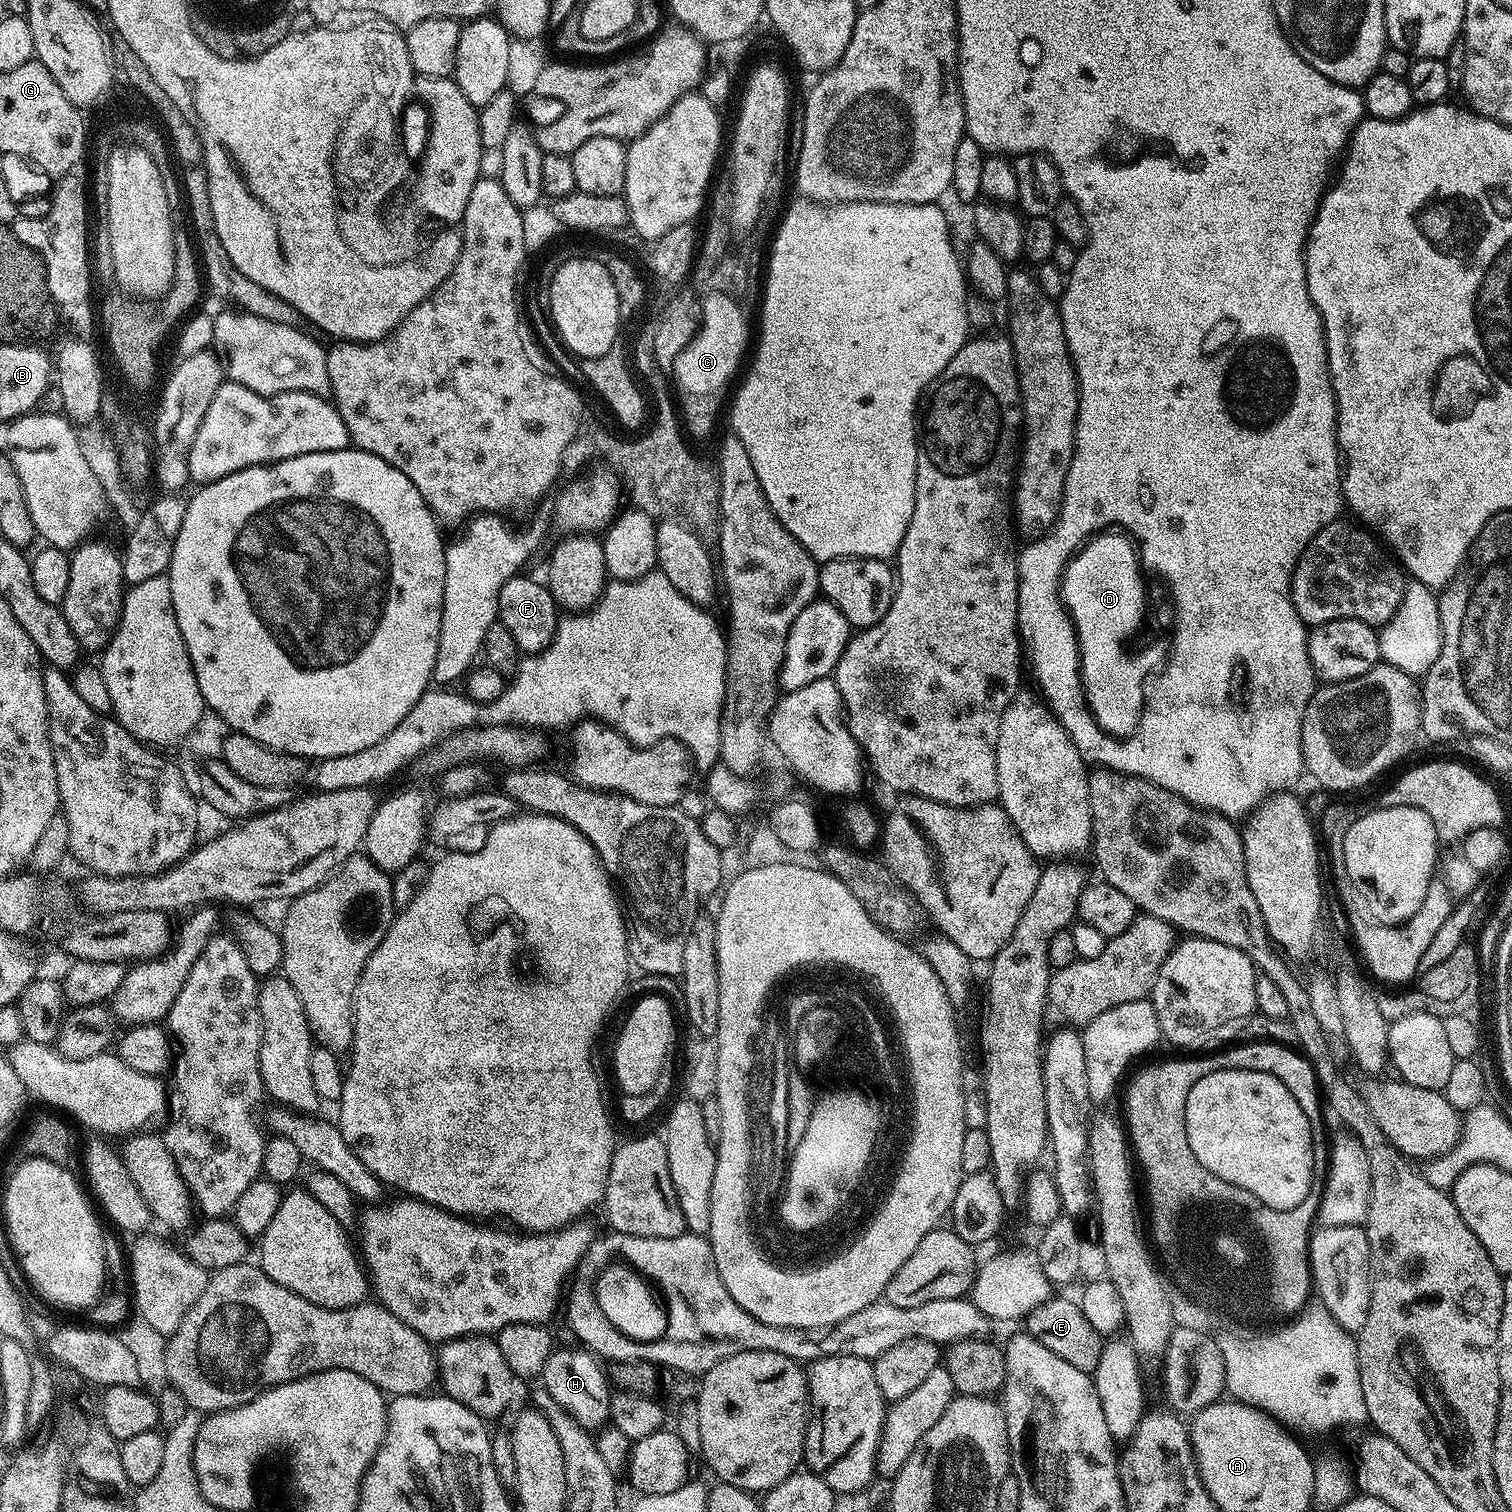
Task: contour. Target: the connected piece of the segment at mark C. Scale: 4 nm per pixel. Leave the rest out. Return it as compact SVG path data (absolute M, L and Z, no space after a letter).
M710 291L700 302L700 313L700 328L695 338L680 352L672 371L680 418L690 438L704 438L713 430L728 382L737 370L748 344L746 318L739 304L728 293Z

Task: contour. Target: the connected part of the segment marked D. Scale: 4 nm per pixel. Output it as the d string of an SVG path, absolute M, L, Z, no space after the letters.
M1104 530L1093 535L1068 561L1064 579L1060 581L1064 606L1068 609L1068 617L1076 628L1076 641L1080 644L1080 678L1084 685L1084 699L1088 701L1088 708L1103 732L1121 738L1133 736L1140 725L1144 713L1146 685L1153 673L1165 663L1170 652L1167 643L1153 642L1143 654L1137 654L1131 660L1124 657L1123 648L1120 648L1123 636L1127 636L1132 628L1136 628L1136 620L1140 620L1140 599L1146 595L1140 568L1142 569L1142 561L1133 541L1119 531Z

